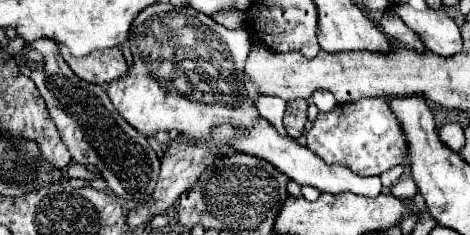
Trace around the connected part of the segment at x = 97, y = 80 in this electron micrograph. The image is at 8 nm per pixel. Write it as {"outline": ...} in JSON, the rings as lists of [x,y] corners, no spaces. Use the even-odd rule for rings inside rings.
{"outline":[[[59,45],[59,51],[75,75],[95,85],[107,85],[123,77],[129,69],[119,47],[105,49],[105,51],[93,51],[81,59],[73,57],[65,45]]]}

